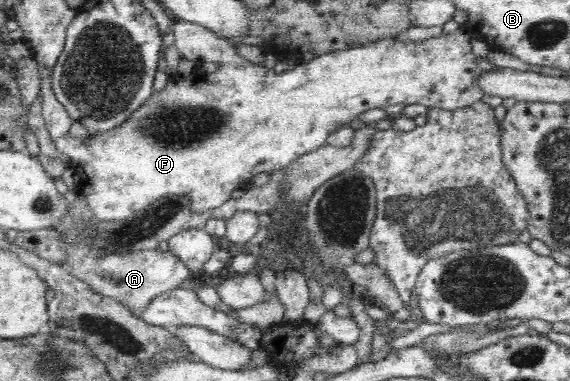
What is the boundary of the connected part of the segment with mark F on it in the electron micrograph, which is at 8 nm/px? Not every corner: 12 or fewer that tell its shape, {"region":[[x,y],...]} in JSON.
{"region":[[214,34],[122,124],[54,142],[104,222],[202,212],[368,110],[482,101],[471,34],[274,72]]}

